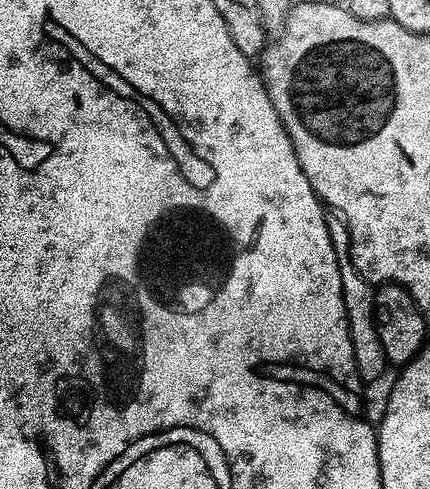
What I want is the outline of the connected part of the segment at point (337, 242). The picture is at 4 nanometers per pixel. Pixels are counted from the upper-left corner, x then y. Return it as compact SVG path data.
M331 212L325 213L326 228L330 232L330 240L334 244L334 252L338 260L338 268L342 276L342 300L346 308L346 320L350 340L354 348L356 370L365 383L372 382L384 374L384 369L389 365L382 352L382 340L378 340L376 331L376 296L373 283L367 282L354 268L352 263L352 248L348 244L348 229L340 215Z

